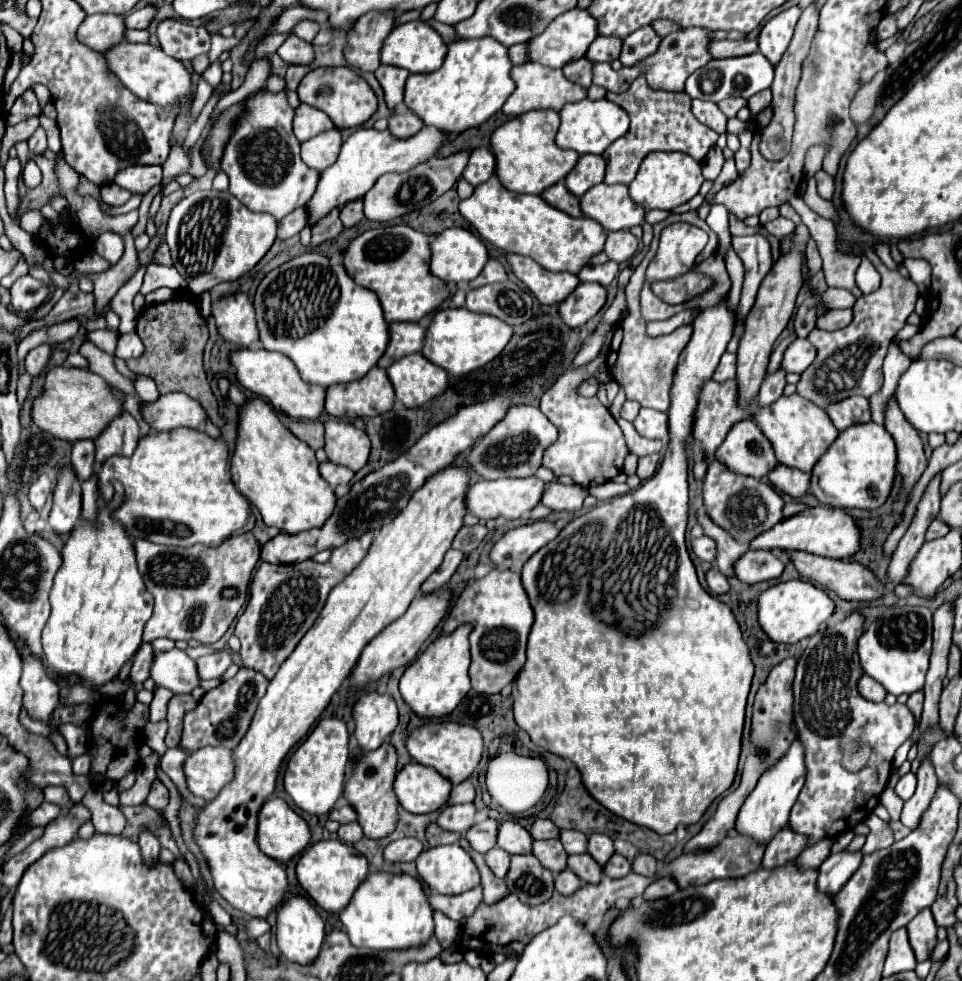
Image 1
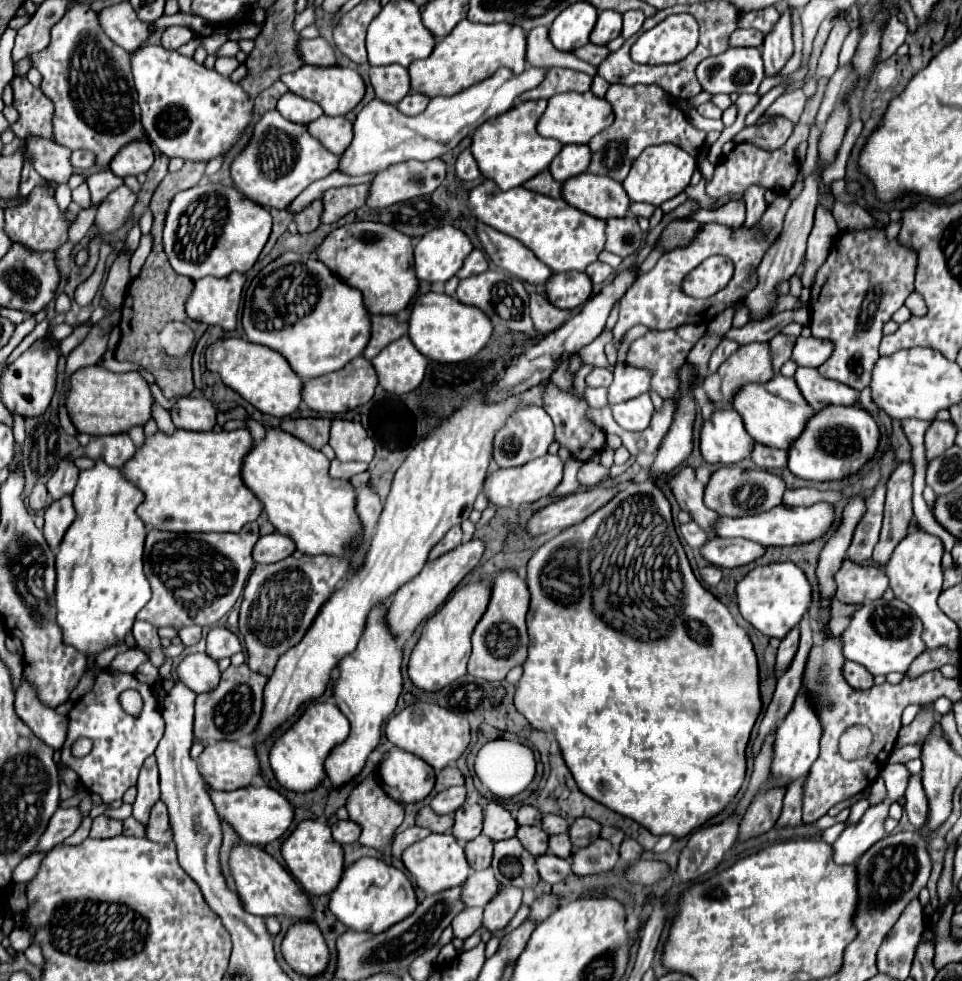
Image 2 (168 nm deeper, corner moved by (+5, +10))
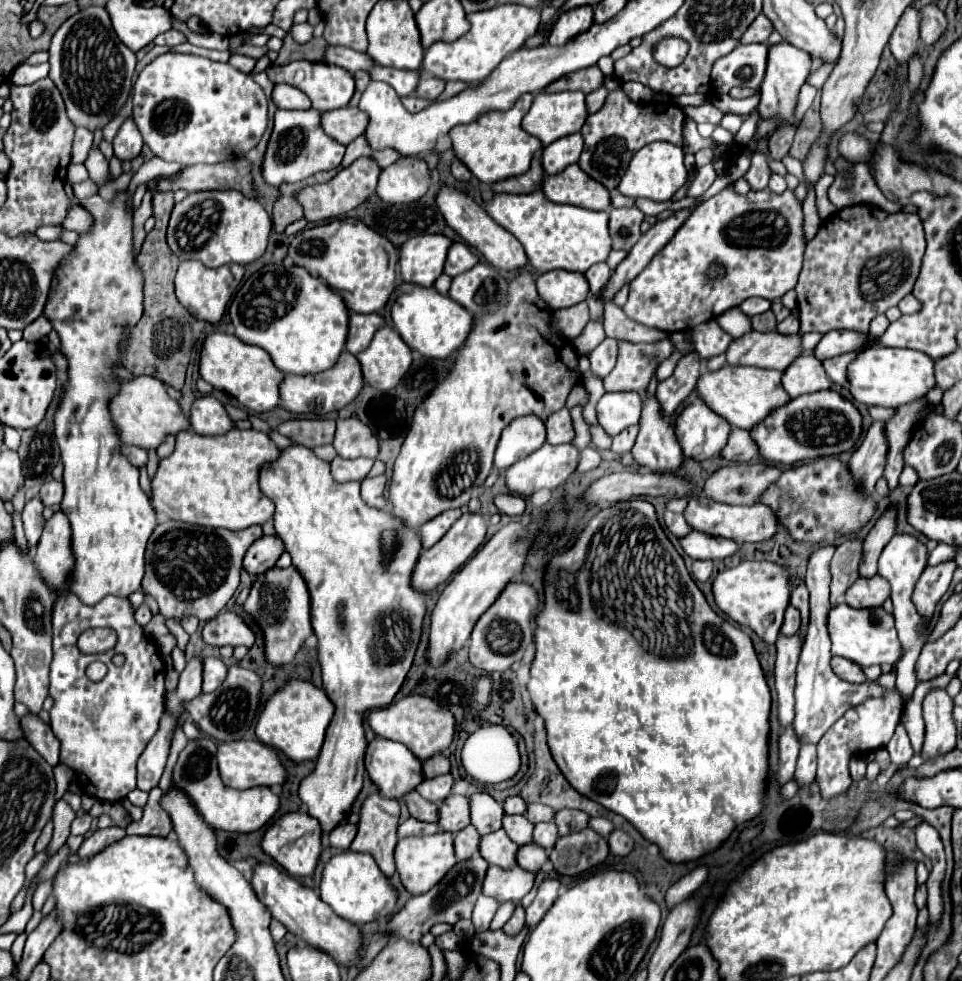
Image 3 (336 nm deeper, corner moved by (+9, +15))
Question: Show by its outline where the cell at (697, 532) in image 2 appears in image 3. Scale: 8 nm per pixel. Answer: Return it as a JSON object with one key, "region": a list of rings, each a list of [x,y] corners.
{"region":[[[666,511],[666,513],[664,513],[664,525],[666,525],[666,529],[668,529],[670,533],[674,533],[676,537],[684,537],[684,535],[690,531],[690,527],[688,527],[686,521],[684,521],[684,515],[672,513],[672,511]]]}

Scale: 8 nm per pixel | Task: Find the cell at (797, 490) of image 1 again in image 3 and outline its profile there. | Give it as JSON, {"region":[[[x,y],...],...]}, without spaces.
{"region":[[[732,429],[724,449],[720,451],[720,457],[724,457],[726,461],[734,461],[734,463],[748,463],[758,457],[758,449],[754,441],[750,439],[748,431]]]}

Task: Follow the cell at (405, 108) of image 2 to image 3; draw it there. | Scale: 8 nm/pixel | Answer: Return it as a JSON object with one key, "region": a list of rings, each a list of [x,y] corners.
{"region":[[[436,77],[424,79],[424,81],[420,81],[416,95],[424,97],[424,99],[436,99],[444,91],[444,87],[446,87],[446,81],[436,81]]]}

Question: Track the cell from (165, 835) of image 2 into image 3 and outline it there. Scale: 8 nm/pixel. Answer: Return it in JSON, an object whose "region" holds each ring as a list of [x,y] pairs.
{"region":[[[160,787],[150,791],[150,799],[144,807],[144,815],[140,821],[134,821],[126,827],[128,835],[170,835],[172,833],[172,821],[168,819],[166,811],[160,805],[162,791]]]}

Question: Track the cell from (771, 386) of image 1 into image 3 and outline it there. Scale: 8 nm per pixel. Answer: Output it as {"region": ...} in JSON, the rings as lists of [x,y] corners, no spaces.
{"region":[[[788,315],[782,323],[778,323],[778,331],[784,335],[792,335],[798,333],[798,319],[794,315]]]}

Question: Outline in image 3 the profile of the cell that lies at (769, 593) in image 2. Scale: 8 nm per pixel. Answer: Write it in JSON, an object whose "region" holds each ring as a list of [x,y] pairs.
{"region":[[[742,561],[712,581],[712,593],[718,609],[742,627],[750,627],[766,643],[776,643],[784,611],[790,605],[790,581],[786,571],[770,561]]]}

